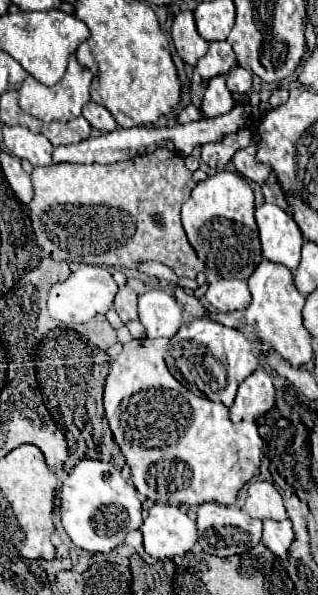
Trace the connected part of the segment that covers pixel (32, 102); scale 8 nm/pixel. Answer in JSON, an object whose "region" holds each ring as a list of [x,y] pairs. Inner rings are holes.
{"region":[[[75,56],[69,58],[69,66],[67,66],[67,72],[65,76],[55,84],[55,86],[45,86],[45,84],[39,84],[33,76],[27,76],[21,90],[19,90],[19,106],[23,112],[43,120],[43,122],[51,122],[51,120],[57,120],[57,122],[67,122],[67,120],[73,120],[77,116],[81,116],[81,108],[89,102],[89,86],[91,86],[91,80],[93,80],[93,74],[83,68]]]}

